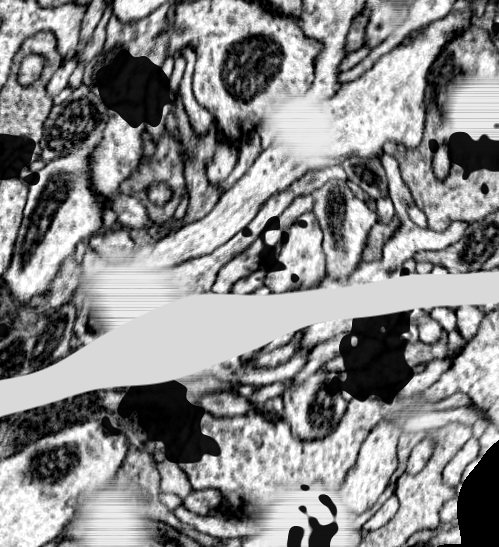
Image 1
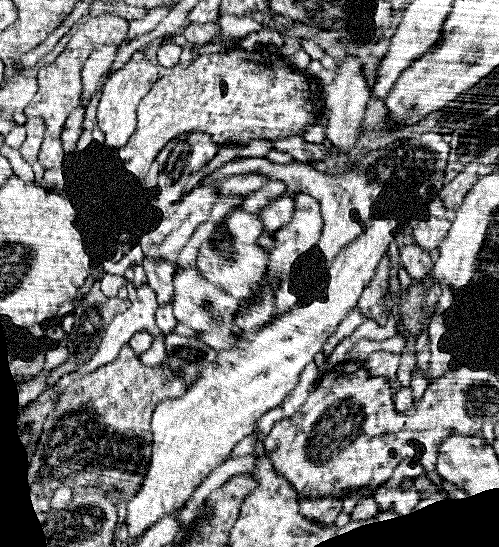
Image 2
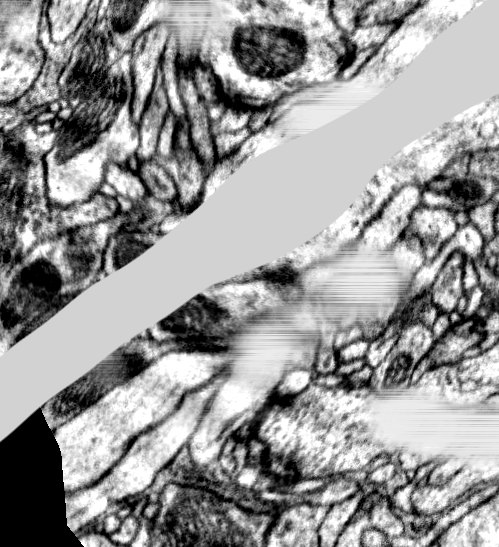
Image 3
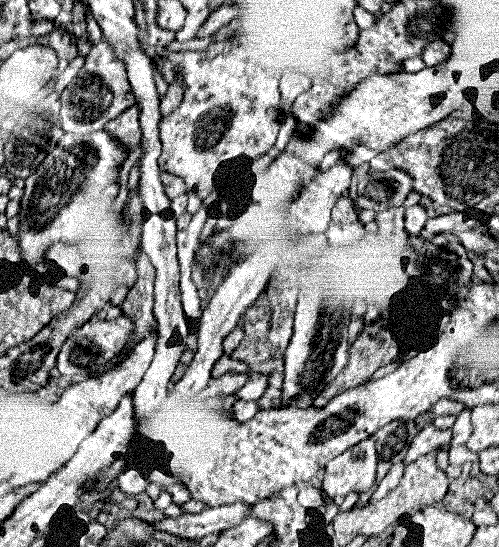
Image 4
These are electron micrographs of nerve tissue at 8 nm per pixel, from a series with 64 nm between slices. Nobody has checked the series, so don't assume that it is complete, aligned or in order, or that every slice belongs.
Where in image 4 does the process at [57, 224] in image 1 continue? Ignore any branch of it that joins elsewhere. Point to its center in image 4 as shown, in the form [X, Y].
[77, 184]

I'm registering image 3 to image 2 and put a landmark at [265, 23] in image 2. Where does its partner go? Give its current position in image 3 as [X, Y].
[276, 496]

